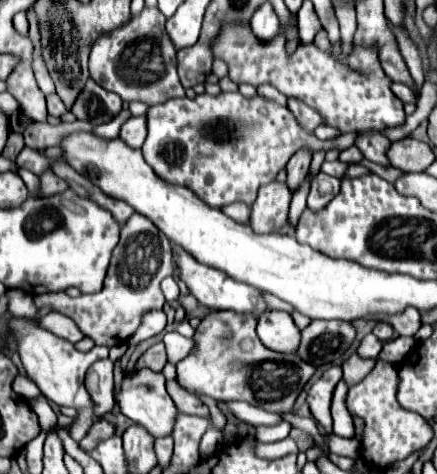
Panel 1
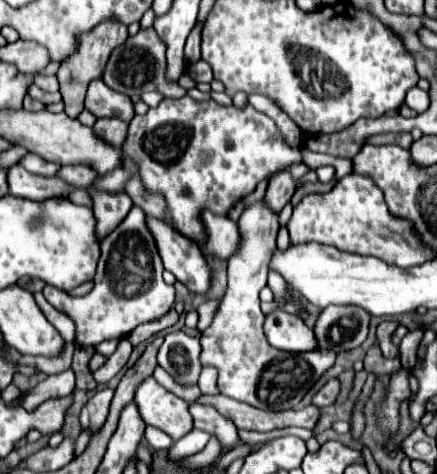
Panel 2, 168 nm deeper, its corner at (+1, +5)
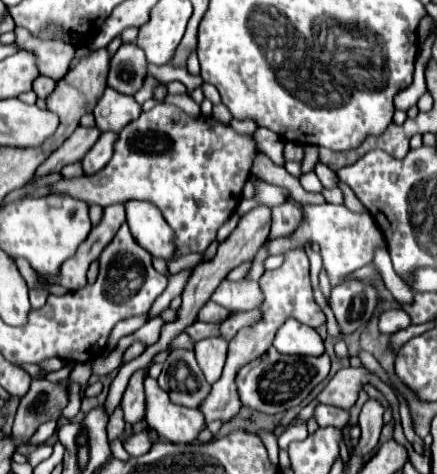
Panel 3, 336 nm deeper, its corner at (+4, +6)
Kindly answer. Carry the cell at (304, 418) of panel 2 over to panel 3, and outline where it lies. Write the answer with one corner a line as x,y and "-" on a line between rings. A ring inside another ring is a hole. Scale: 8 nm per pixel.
320,404
314,410
314,418
318,422
318,426
336,426
336,428
344,428
350,420
348,410
336,408
336,406
328,406
328,404

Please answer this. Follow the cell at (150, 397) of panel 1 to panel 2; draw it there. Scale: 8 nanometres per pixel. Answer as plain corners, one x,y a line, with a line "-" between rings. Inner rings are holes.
147,377
139,383
133,401
143,421
165,431
167,435
171,435
173,441
181,439
193,429
191,415
187,411
189,403
169,393
153,377

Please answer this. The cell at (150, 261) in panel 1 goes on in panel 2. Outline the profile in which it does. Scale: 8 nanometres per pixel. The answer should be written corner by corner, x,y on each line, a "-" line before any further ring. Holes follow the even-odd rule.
133,207
129,215
101,239
101,259
97,265
95,287
83,297
69,297
57,287
45,285
45,299
65,315
69,315
77,325
77,341
81,345
99,345
107,339
119,339
129,335
137,325
161,319
175,303
175,289
167,285
161,277
163,261
147,227
143,209

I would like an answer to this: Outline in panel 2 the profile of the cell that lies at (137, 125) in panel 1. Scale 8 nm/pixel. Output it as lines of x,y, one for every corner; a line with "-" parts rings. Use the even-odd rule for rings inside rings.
97,119
97,123
93,125
95,131
99,131
99,135
103,135
103,139
111,139
111,143
119,143
123,145
127,139
127,129
129,123
125,123
123,119

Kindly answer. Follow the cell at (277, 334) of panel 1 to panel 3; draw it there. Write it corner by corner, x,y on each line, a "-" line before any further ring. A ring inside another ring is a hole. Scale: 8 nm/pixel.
296,320
284,322
284,326
276,332
274,348
280,350
282,354
298,354
298,356
324,354
324,342
318,336
318,332

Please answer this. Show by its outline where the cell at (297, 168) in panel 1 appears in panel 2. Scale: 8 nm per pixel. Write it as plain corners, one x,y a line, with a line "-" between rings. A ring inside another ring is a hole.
287,167
271,177
265,199
267,199
267,203
271,203
271,207
275,207
275,211
281,211
291,201
295,191
297,191
297,181
293,179
293,175

